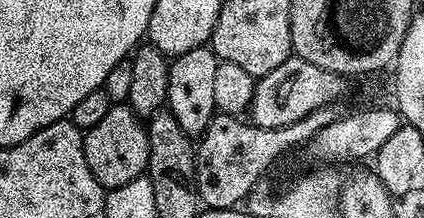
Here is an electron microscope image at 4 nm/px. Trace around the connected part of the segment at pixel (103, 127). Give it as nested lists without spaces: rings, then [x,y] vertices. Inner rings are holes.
[[[114,102],[111,109],[89,131],[84,132],[85,156],[91,173],[95,173],[95,181],[106,189],[119,185],[127,185],[127,181],[135,181],[146,174],[149,166],[149,133],[142,116],[138,115],[128,102]]]

